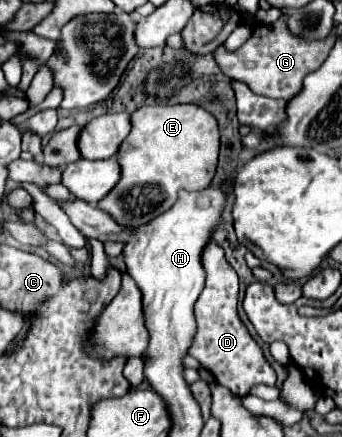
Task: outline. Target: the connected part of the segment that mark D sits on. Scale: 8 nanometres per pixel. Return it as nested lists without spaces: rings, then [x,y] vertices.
[[[211,240],[207,248],[203,248],[203,268],[205,268],[205,286],[195,304],[197,318],[197,334],[193,346],[189,350],[213,376],[219,384],[227,386],[235,396],[247,396],[249,390],[257,384],[275,384],[275,370],[269,366],[257,342],[247,332],[245,324],[237,314],[237,298],[239,298],[239,280],[237,272],[225,260],[223,248]]]

